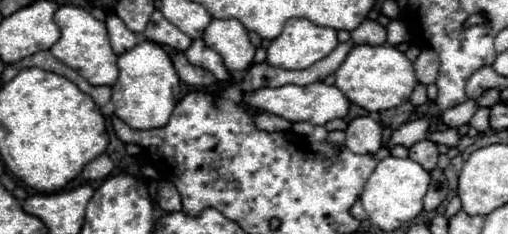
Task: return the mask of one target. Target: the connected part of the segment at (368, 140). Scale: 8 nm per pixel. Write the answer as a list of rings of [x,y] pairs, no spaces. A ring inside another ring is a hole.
[[[359,116],[349,122],[345,146],[355,154],[375,154],[381,148],[381,124],[369,116]]]

